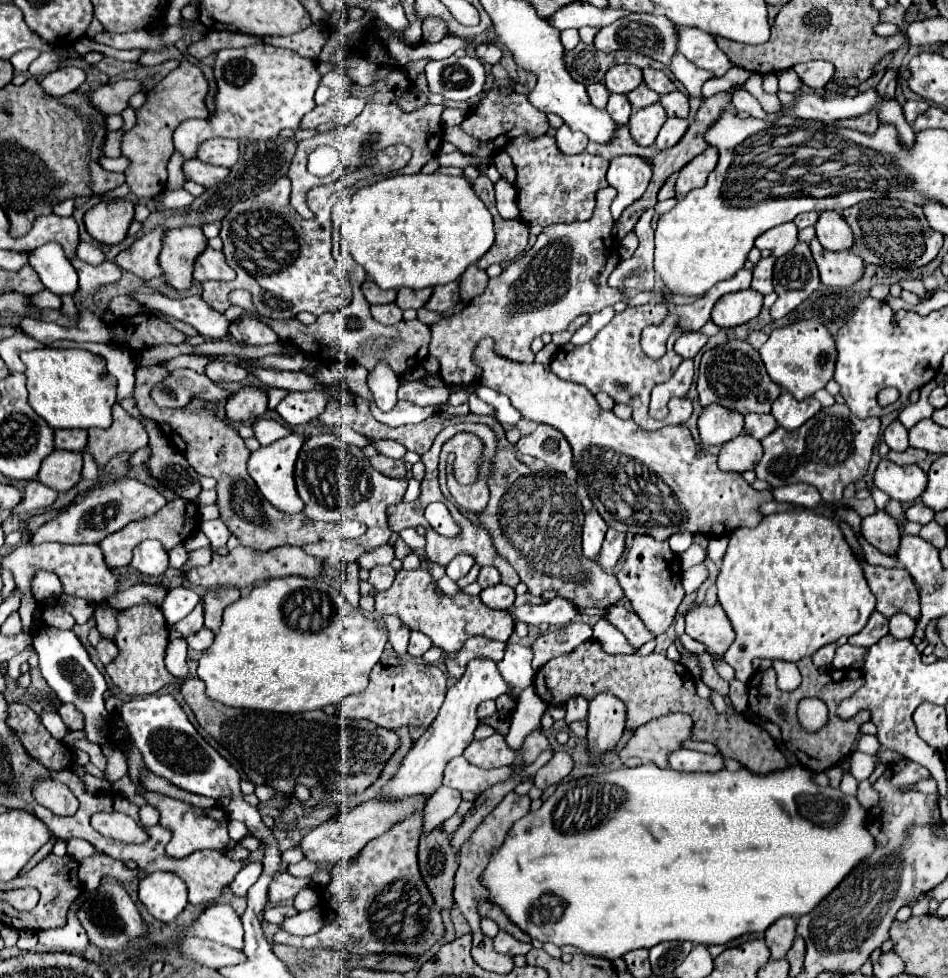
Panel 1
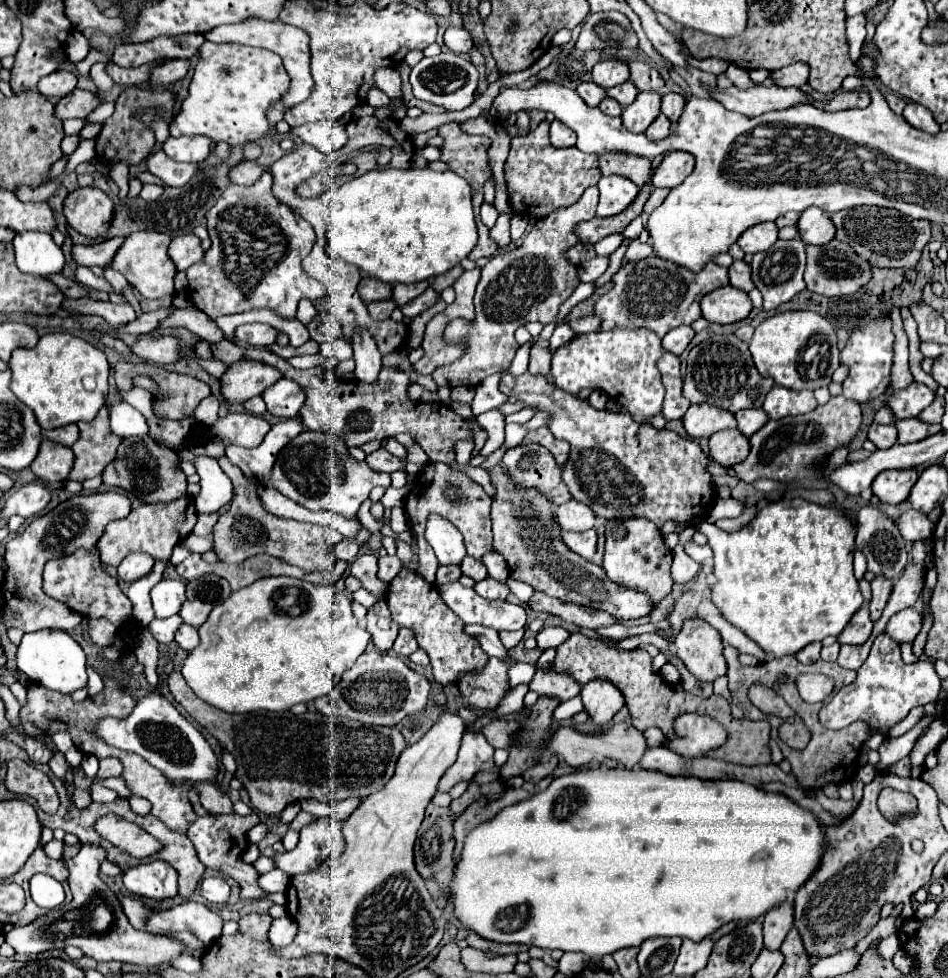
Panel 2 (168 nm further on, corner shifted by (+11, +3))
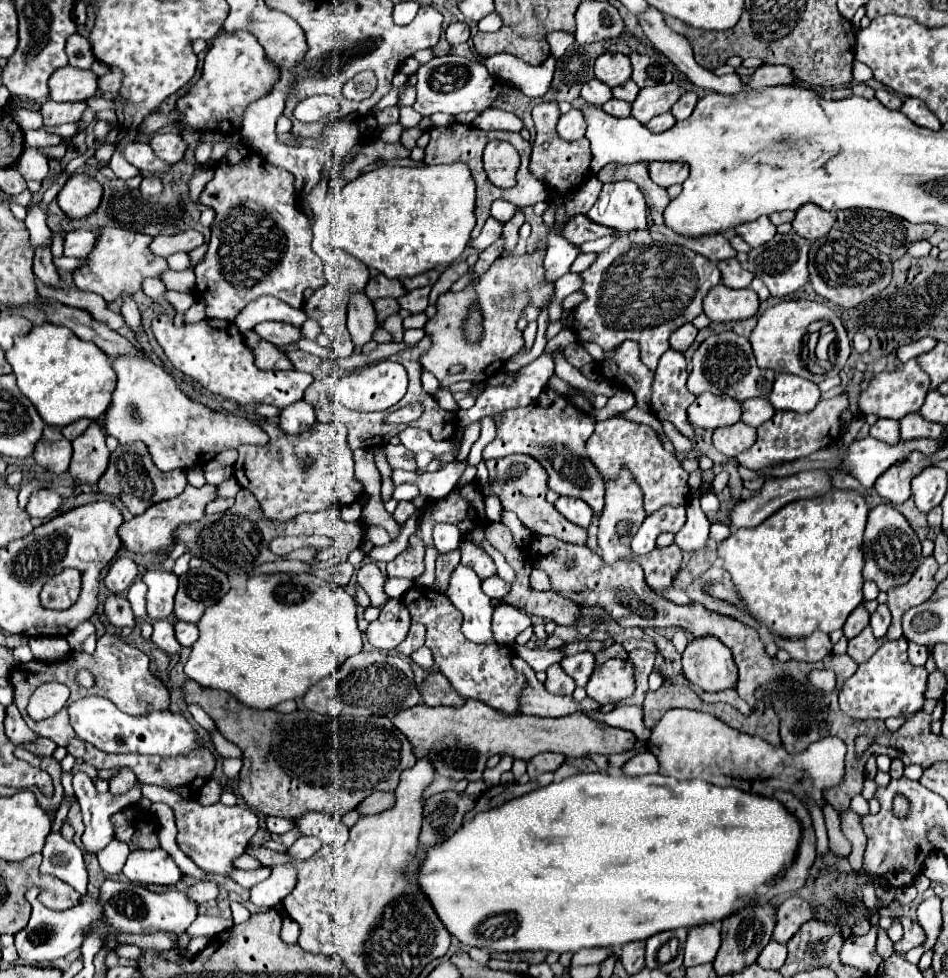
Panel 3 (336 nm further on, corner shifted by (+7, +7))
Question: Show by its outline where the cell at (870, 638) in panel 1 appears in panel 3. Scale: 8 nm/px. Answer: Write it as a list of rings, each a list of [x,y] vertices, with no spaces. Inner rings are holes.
[[[859,605],[859,607],[847,617],[847,621],[845,621],[845,625],[843,625],[843,633],[845,633],[847,639],[853,639],[853,637],[857,637],[867,625],[869,625],[869,613],[867,613],[867,609],[865,609],[863,605]]]

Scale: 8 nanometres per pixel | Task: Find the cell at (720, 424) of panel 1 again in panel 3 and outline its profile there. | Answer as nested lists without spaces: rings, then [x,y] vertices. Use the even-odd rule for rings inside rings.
[[[713,393],[699,395],[687,409],[689,423],[703,429],[719,429],[741,419],[741,403],[731,397],[717,397]]]

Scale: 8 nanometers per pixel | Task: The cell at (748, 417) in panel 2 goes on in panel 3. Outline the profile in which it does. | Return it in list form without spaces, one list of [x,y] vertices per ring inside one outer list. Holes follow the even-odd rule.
[[[749,399],[749,401],[743,401],[741,409],[743,409],[741,421],[745,425],[751,425],[751,427],[759,427],[761,423],[769,421],[773,417],[773,413],[775,413],[773,405],[767,399]]]

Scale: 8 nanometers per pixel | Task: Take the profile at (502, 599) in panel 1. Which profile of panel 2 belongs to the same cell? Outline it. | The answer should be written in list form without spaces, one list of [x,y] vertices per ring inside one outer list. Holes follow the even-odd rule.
[[[485,577],[481,583],[475,583],[473,589],[485,599],[507,599],[507,595],[509,595],[507,585],[499,583],[499,581],[491,579],[491,577]]]

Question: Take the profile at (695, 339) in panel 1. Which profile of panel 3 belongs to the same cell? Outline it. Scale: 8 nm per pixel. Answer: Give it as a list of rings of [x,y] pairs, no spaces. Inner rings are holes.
[[[689,323],[689,325],[683,325],[681,329],[677,329],[677,331],[673,331],[671,333],[671,349],[675,349],[675,351],[687,351],[689,349],[689,345],[695,341],[695,337],[697,337],[697,329],[695,329],[695,325],[693,323]]]

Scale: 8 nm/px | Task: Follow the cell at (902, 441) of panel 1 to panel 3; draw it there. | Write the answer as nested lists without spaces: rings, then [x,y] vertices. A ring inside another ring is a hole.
[[[879,419],[875,425],[871,425],[871,437],[877,437],[879,441],[887,441],[889,445],[897,445],[899,437],[899,421],[893,419]]]

